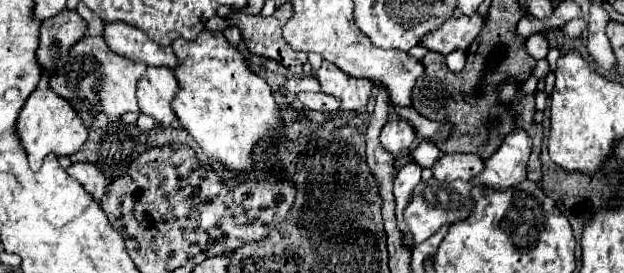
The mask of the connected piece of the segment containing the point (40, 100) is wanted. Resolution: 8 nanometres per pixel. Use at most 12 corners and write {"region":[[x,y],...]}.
{"region":[[54,91],[28,97],[16,131],[32,171],[76,153],[88,129]]}

